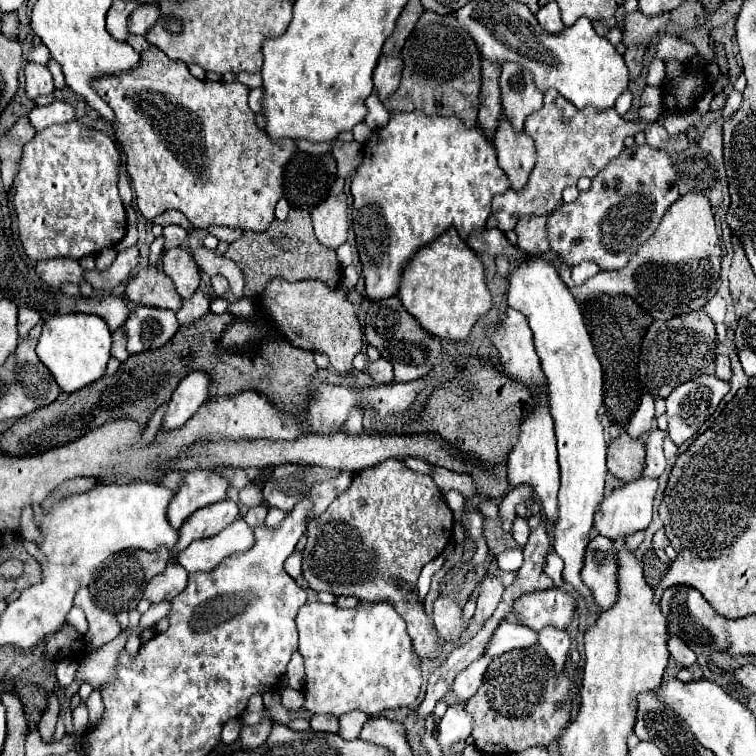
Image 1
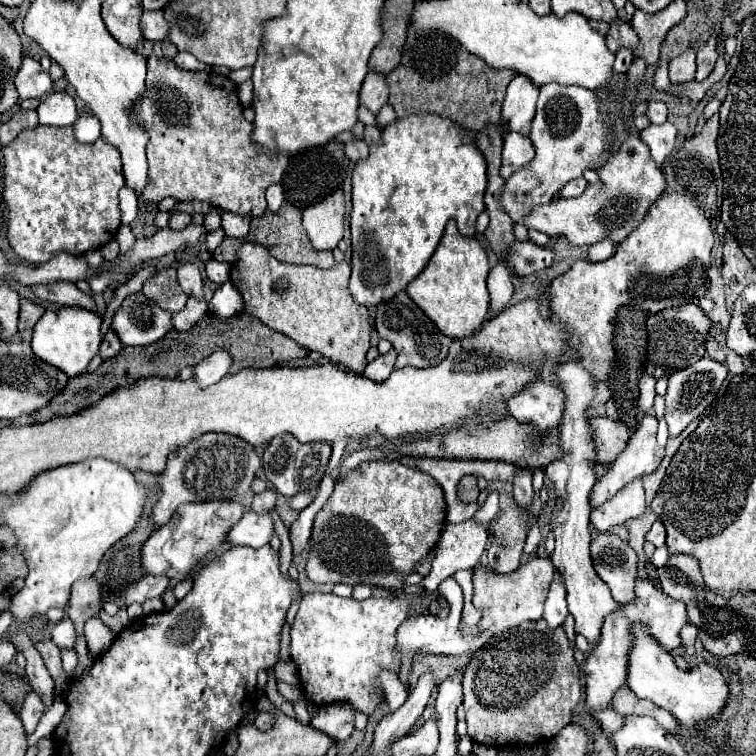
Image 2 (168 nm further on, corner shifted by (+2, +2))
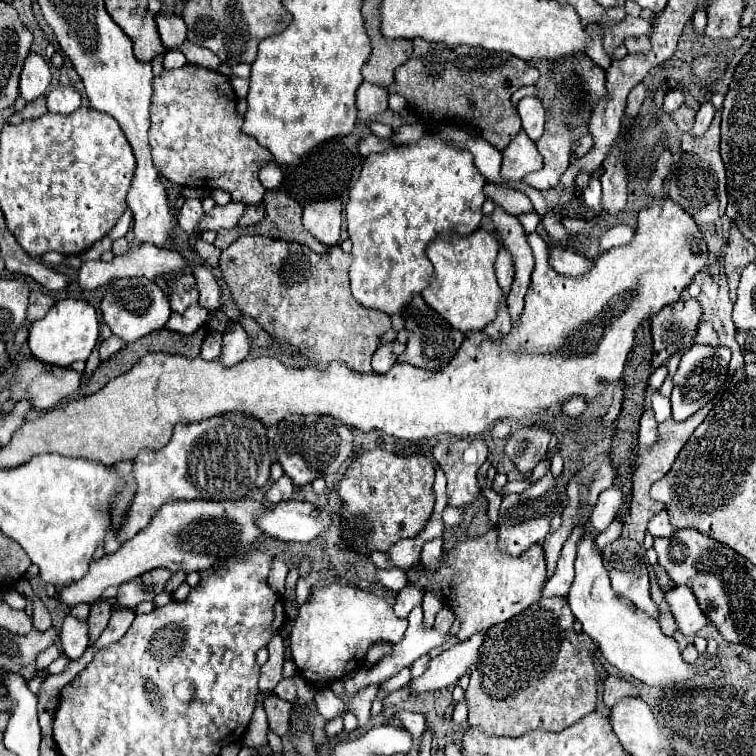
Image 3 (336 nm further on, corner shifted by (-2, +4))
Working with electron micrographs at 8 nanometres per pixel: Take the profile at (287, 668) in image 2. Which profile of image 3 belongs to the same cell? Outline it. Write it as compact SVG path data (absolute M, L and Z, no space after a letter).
M283 679L283 681L275 687L275 693L277 693L281 699L293 703L295 697L297 697L297 685L295 685L293 679Z

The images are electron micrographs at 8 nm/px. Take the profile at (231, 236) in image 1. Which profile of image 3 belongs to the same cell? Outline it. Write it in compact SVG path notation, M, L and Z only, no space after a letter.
M249 205L243 213L243 217L239 219L239 227L251 227L257 221L261 221L263 215L265 215L265 209L261 205Z

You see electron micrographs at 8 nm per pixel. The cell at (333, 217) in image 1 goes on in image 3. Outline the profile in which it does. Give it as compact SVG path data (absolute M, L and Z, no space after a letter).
M341 199L317 201L309 203L303 209L303 227L315 235L315 239L323 245L335 245L341 235L343 223L343 205Z

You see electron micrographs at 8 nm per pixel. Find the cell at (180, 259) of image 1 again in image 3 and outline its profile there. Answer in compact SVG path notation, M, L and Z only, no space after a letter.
M193 265L191 273L193 273L193 277L197 281L197 289L199 289L199 305L205 307L209 313L215 313L219 309L219 297L221 297L221 289L219 289L215 277L203 265Z

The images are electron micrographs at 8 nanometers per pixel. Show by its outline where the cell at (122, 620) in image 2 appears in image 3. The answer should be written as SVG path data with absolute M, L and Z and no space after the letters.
M97 601L95 605L91 605L91 613L89 613L89 619L87 619L87 623L89 623L89 643L91 645L99 639L99 635L107 627L111 613L113 613L113 609L107 601Z

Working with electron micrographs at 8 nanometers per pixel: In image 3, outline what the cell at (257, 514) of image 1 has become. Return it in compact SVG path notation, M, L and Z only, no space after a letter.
M283 475L279 481L275 481L275 483L267 489L265 499L267 499L269 503L277 505L279 501L287 501L287 499L291 499L291 497L293 497L293 491L295 491L295 487L293 487L291 479L289 479L287 475Z

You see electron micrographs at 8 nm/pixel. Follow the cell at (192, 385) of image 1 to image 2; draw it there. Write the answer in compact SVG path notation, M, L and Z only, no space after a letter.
M217 349L213 351L207 359L203 359L197 367L195 367L195 379L201 387L209 387L213 383L217 383L221 377L225 377L229 373L231 367L231 353L225 349Z

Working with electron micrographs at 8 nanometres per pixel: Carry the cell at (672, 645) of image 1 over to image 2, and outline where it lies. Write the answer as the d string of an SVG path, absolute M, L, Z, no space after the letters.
M685 625L681 629L681 643L685 647L685 657L691 657L695 653L695 637L693 637L693 629L697 629L695 625Z

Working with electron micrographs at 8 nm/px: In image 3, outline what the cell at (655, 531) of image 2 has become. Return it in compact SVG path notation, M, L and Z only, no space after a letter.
M663 509L661 513L657 513L657 517L653 517L653 519L649 521L649 533L651 533L653 537L671 537L673 531L675 531L675 529L671 527L665 509Z

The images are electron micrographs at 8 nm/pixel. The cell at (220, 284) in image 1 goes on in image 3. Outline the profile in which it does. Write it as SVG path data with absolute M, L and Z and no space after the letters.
M199 241L199 243L197 243L197 253L203 257L203 261L205 261L209 267L219 267L219 255L221 255L221 251L217 251L215 245L205 243L205 241Z

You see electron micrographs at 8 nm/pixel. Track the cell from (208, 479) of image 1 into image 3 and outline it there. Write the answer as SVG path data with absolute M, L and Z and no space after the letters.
M223 415L205 423L179 423L163 451L141 451L135 459L137 495L129 507L121 541L145 529L153 515L171 499L243 499L249 491L269 481L271 459L267 453L265 427L245 415Z

